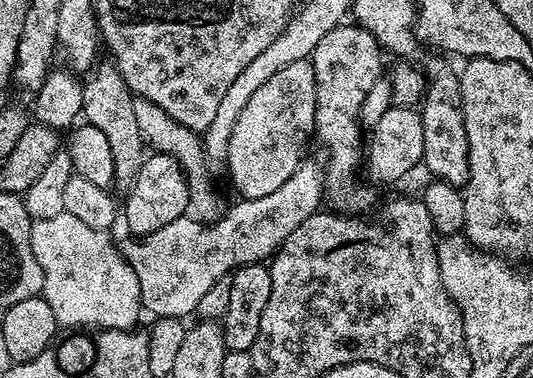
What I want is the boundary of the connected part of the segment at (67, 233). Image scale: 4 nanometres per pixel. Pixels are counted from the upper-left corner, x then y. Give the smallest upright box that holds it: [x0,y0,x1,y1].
[29,212,143,331]

